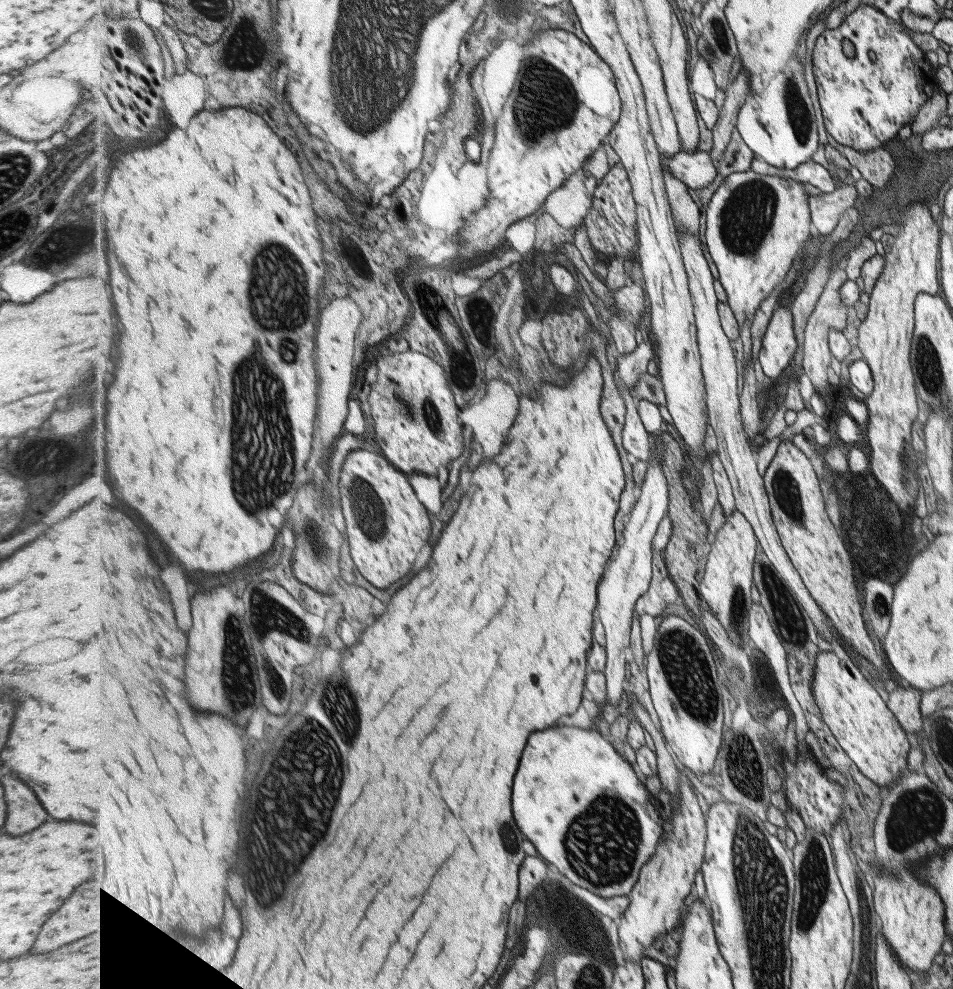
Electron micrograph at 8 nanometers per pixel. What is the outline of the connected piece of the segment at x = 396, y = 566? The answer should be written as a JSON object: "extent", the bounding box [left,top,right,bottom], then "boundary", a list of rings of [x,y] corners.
{"extent":[340,450,433,588],"boundary":[[[354,450],[347,457],[340,478],[341,508],[347,518],[347,540],[355,564],[370,584],[389,588],[411,572],[419,552],[429,542],[433,534],[429,512],[415,496],[403,471],[375,451]]]}

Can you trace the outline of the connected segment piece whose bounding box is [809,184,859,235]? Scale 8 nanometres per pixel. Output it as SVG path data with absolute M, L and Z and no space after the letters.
M843 185L829 194L821 193L819 196L809 196L809 212L811 222L819 234L829 234L837 224L839 217L853 205L859 196L853 185Z

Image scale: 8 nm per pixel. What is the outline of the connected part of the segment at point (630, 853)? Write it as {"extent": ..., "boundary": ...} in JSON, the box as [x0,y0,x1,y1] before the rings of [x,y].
{"extent":[515,724,664,898],"boundary":[[[559,724],[559,726],[563,726],[563,728],[547,728],[543,732],[539,732],[539,734],[533,734],[531,742],[527,744],[527,754],[523,754],[523,766],[519,766],[519,778],[515,778],[515,818],[519,822],[519,828],[523,830],[523,834],[527,834],[529,841],[537,846],[536,850],[541,852],[540,856],[545,858],[547,862],[555,864],[575,884],[579,884],[579,886],[590,890],[593,894],[605,898],[613,898],[613,896],[629,897],[634,886],[638,884],[639,877],[642,876],[642,869],[657,852],[660,840],[664,836],[663,826],[659,826],[659,822],[649,814],[649,804],[653,804],[656,800],[653,800],[651,794],[647,792],[645,783],[641,782],[641,778],[637,776],[637,772],[633,769],[634,765],[627,762],[610,737],[603,738],[595,726],[588,730],[573,725],[569,727]]]}

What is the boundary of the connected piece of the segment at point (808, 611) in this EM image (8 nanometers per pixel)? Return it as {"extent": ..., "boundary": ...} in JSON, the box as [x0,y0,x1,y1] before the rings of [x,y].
{"extent":[664,168,880,680],"boundary":[[[664,168],[665,182],[667,187],[667,196],[673,209],[675,222],[678,228],[683,258],[690,276],[690,289],[694,298],[696,319],[698,320],[698,340],[700,351],[702,352],[703,374],[707,383],[707,402],[710,408],[710,426],[714,429],[718,441],[718,455],[723,461],[724,467],[730,476],[730,481],[734,490],[737,508],[741,511],[752,524],[757,538],[759,539],[760,550],[771,563],[771,567],[777,572],[777,576],[781,576],[783,585],[787,587],[789,594],[793,596],[795,604],[800,610],[811,620],[817,634],[824,638],[827,642],[836,640],[841,649],[847,652],[850,660],[856,665],[861,672],[867,673],[867,677],[872,680],[879,680],[880,672],[868,661],[865,660],[857,651],[849,650],[843,642],[835,627],[828,620],[827,616],[819,610],[819,606],[811,598],[809,591],[802,584],[795,568],[791,565],[785,550],[780,544],[776,528],[774,527],[768,496],[764,489],[763,479],[759,475],[757,468],[757,456],[755,448],[749,444],[748,434],[742,417],[742,402],[739,394],[739,368],[737,368],[737,358],[735,358],[735,350],[731,346],[731,340],[722,325],[721,315],[718,309],[720,300],[716,291],[717,277],[710,268],[709,261],[705,258],[703,246],[701,246],[701,238],[699,238],[699,224],[701,224],[701,215],[703,208],[698,201],[691,197],[690,187],[682,180],[675,178]]]}

